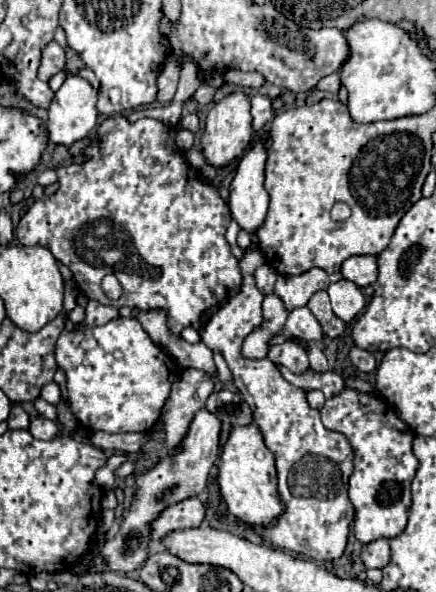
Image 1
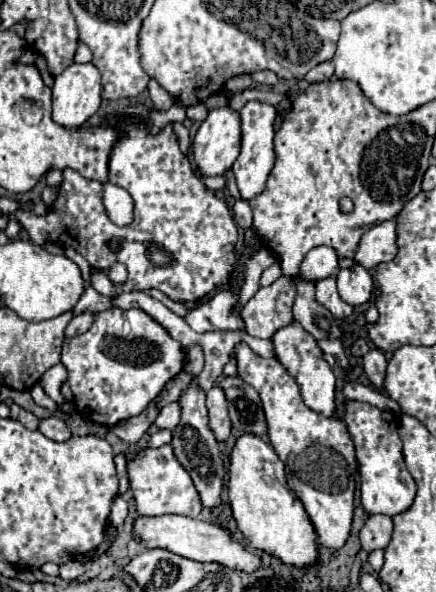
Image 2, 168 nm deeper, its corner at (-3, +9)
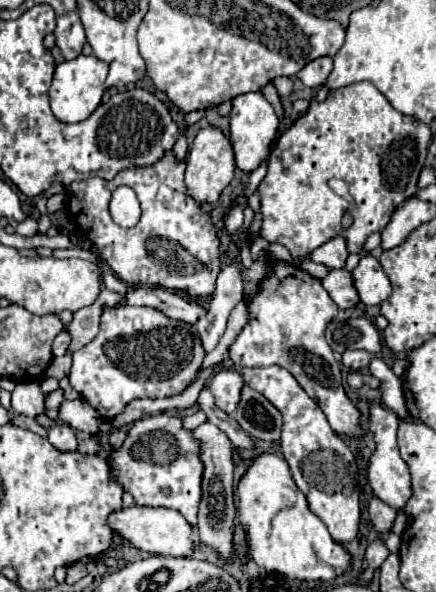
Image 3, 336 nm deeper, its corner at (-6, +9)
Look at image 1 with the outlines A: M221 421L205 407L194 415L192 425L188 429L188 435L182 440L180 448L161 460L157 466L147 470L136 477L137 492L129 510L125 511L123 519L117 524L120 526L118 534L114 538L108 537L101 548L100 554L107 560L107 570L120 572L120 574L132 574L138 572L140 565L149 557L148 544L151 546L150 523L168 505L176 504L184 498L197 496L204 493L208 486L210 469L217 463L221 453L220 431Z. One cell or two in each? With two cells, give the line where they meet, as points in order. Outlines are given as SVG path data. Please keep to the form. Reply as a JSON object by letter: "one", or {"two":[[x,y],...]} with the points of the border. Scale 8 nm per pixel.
{"A":"one"}

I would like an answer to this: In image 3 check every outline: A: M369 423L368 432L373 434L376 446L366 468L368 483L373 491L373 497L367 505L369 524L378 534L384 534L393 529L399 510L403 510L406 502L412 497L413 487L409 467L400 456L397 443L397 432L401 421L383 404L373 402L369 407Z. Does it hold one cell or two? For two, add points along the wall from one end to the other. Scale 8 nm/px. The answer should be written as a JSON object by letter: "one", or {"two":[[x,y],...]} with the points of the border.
{"A":{"two":[[373,496],[387,502],[398,510]]}}

